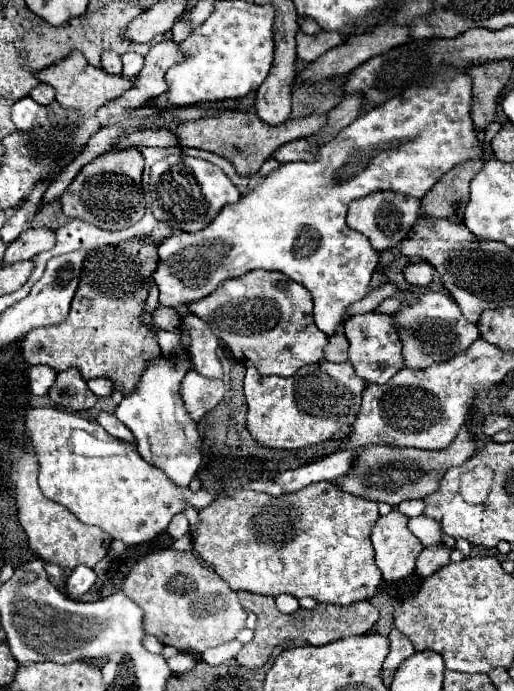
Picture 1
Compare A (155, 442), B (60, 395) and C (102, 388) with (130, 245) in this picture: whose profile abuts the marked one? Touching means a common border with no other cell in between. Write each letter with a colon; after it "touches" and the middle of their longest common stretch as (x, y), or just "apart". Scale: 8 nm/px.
A: touches (142, 371)
B: touches (77, 369)
C: touches (103, 377)

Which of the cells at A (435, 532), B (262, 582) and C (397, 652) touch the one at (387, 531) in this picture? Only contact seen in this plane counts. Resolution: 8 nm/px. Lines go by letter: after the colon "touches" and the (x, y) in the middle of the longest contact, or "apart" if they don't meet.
A: touches (414, 535)
B: touches (374, 549)
C: apart

